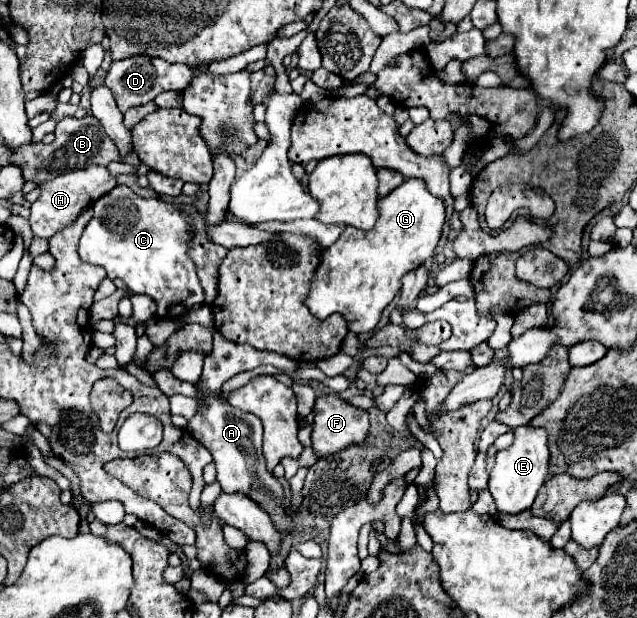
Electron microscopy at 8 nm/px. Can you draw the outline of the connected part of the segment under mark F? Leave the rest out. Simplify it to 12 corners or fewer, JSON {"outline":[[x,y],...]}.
{"outline":[[336,393],[316,397],[312,447],[328,457],[364,445],[368,413]]}

